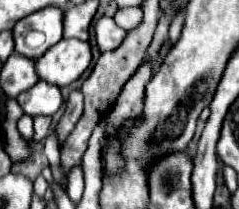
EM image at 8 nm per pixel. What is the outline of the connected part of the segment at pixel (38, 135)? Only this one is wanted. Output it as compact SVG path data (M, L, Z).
M35 116L35 142L37 140L43 140L47 134L49 134L49 128L51 128L51 116Z

